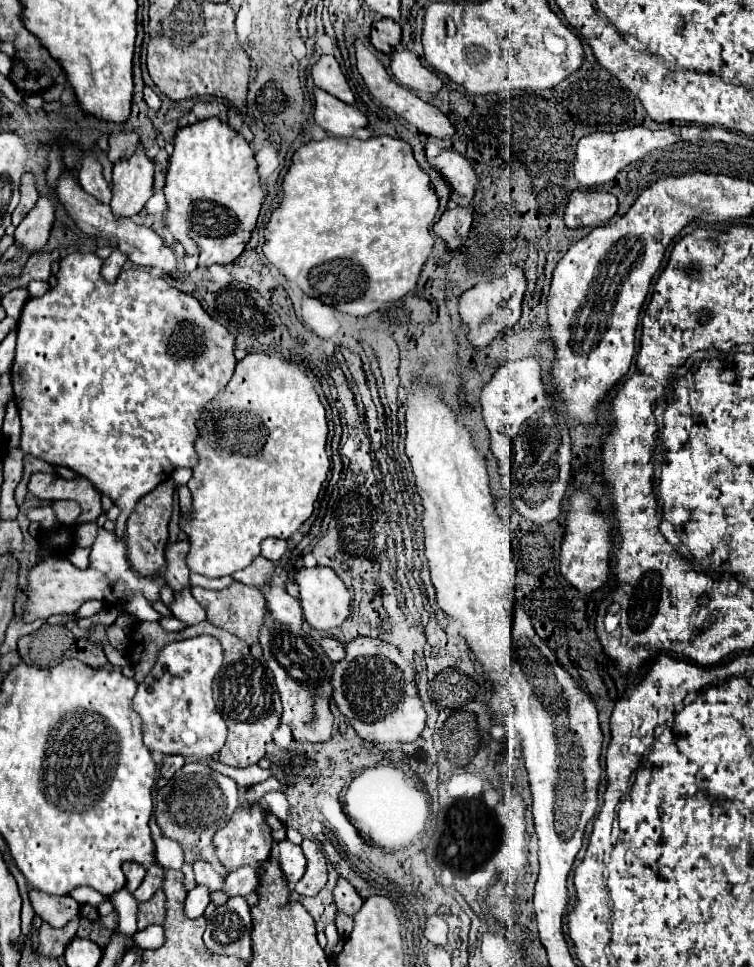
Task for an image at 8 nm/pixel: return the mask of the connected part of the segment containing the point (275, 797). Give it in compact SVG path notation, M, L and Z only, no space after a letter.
M266 793L264 801L268 809L286 825L288 823L288 799L284 793Z

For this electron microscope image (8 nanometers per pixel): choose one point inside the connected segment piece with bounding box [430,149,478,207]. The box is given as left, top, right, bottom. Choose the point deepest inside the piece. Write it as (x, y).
(457, 170)

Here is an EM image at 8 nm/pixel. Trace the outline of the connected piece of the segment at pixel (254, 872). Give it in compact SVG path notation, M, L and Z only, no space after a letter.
M240 867L238 871L232 871L228 877L226 877L226 883L224 883L224 891L234 897L234 895L250 895L258 889L260 885L260 873L256 867Z

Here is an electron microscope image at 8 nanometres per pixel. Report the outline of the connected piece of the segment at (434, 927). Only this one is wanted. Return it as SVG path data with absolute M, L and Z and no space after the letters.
M438 915L428 917L424 935L426 935L426 939L428 939L430 943L434 943L434 945L440 945L440 947L448 945L448 925L446 925L446 921L444 921L442 917L438 917Z

